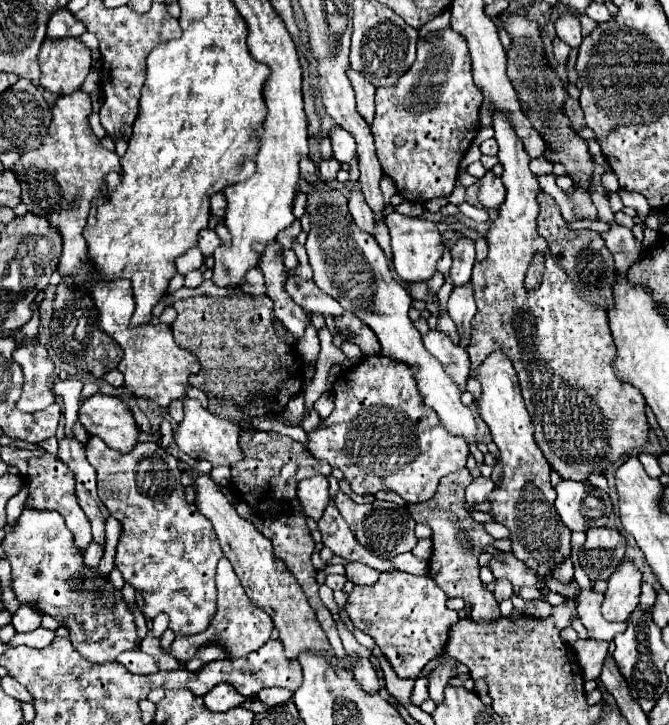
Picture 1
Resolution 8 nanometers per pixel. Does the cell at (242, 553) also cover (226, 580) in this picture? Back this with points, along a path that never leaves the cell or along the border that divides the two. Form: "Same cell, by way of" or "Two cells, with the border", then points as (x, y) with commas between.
Two cells, with the border (223, 556), (233, 565), (234, 571), (250, 601), (253, 601), (254, 605), (257, 605), (272, 618), (273, 628)

